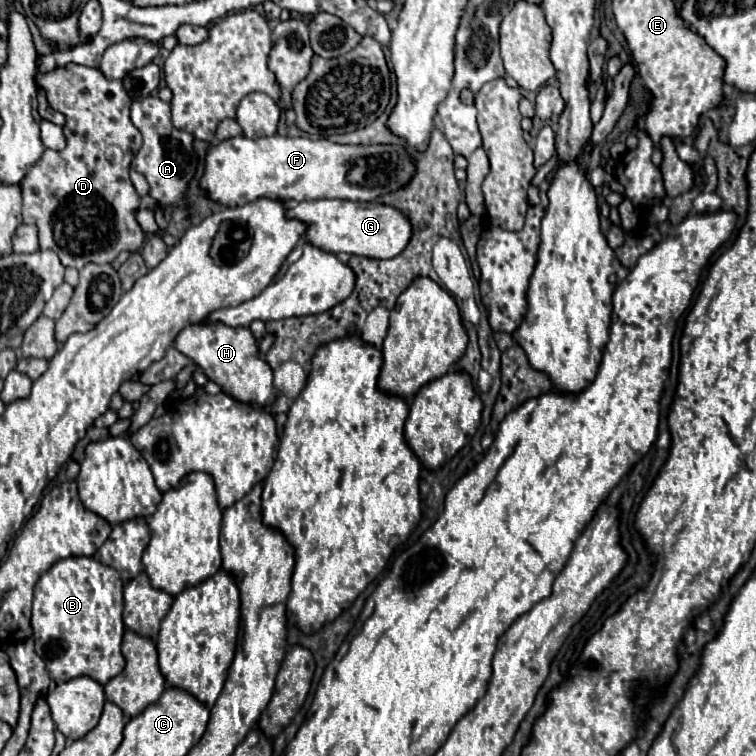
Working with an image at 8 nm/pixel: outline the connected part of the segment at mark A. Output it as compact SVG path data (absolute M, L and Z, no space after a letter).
M146 96L146 100L132 102L132 122L142 132L144 144L132 160L132 168L146 176L150 184L150 196L158 200L160 206L182 204L182 196L188 188L188 180L196 172L196 152L192 148L192 136L188 132L176 130L170 122L170 104L156 96Z

